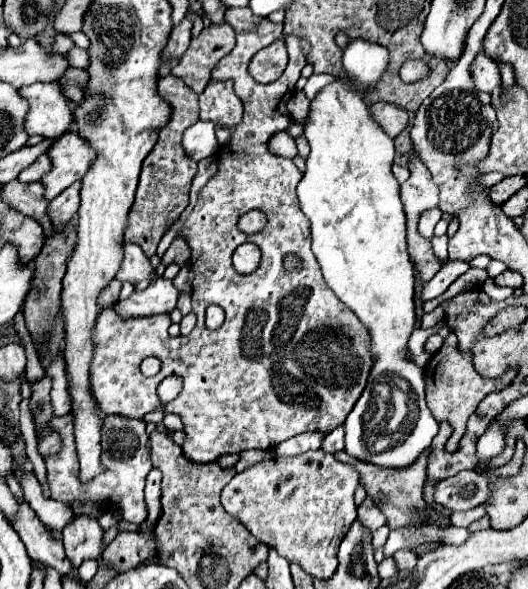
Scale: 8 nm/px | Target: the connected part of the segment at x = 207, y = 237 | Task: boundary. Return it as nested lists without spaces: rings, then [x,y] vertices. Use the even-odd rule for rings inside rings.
[[[263,20],[263,22],[261,22],[261,28],[257,28],[255,32],[237,34],[237,44],[235,44],[235,48],[233,48],[225,58],[221,58],[219,64],[217,64],[217,68],[213,70],[213,80],[227,80],[227,78],[233,78],[233,80],[235,80],[235,92],[237,92],[237,96],[241,98],[245,112],[243,112],[243,120],[241,120],[241,124],[237,126],[237,132],[233,134],[233,140],[229,142],[229,146],[223,146],[221,154],[217,152],[217,160],[219,160],[219,170],[217,170],[217,174],[201,188],[197,206],[191,210],[191,214],[187,216],[185,224],[183,224],[181,230],[179,230],[179,236],[185,238],[187,244],[189,244],[189,248],[191,248],[191,260],[189,260],[189,264],[191,264],[191,268],[193,268],[193,272],[195,272],[195,280],[193,280],[193,296],[191,296],[191,298],[193,298],[193,312],[197,314],[197,326],[193,328],[193,332],[191,332],[189,336],[177,336],[177,338],[171,338],[168,334],[168,329],[172,323],[169,314],[159,314],[149,316],[149,318],[125,318],[125,320],[123,320],[123,316],[117,314],[113,308],[105,308],[105,310],[99,314],[99,320],[97,320],[97,326],[95,326],[95,336],[93,336],[93,338],[95,338],[95,354],[93,354],[93,362],[91,362],[91,388],[93,388],[95,400],[99,402],[99,408],[101,408],[105,414],[119,414],[119,416],[125,416],[125,418],[143,418],[145,414],[149,414],[149,412],[153,412],[153,410],[157,410],[157,408],[163,408],[163,412],[175,412],[175,414],[179,414],[181,420],[183,420],[183,426],[185,426],[185,434],[187,434],[187,440],[185,440],[185,444],[183,444],[183,452],[185,452],[185,456],[187,456],[191,462],[197,462],[197,464],[215,462],[215,458],[221,456],[221,454],[237,454],[237,452],[247,450],[247,448],[263,448],[263,450],[269,450],[269,448],[277,446],[279,442],[283,442],[283,440],[287,440],[287,438],[291,438],[291,436],[297,436],[297,434],[301,434],[301,432],[311,432],[311,430],[325,430],[325,432],[331,432],[335,426],[344,423],[351,408],[353,408],[353,404],[355,404],[357,398],[361,396],[361,392],[363,392],[363,388],[365,388],[365,384],[367,384],[369,368],[371,368],[369,334],[365,332],[365,326],[357,320],[357,316],[353,316],[353,312],[349,312],[349,308],[345,308],[345,304],[341,304],[341,302],[337,300],[337,296],[333,296],[333,292],[329,290],[329,286],[325,284],[325,280],[323,280],[323,276],[321,276],[321,268],[319,268],[319,264],[317,264],[317,258],[313,256],[313,252],[311,252],[311,248],[309,248],[309,246],[311,246],[311,224],[309,224],[309,220],[305,218],[305,214],[301,212],[299,200],[297,200],[297,192],[295,192],[299,180],[303,178],[303,172],[301,172],[291,160],[281,158],[281,156],[273,156],[271,152],[267,152],[267,140],[269,140],[269,136],[271,136],[273,132],[287,130],[287,126],[291,124],[291,118],[289,118],[289,112],[287,112],[285,102],[293,96],[293,92],[295,92],[295,82],[299,80],[299,70],[303,70],[303,66],[307,64],[307,60],[305,60],[305,56],[299,56],[299,66],[287,66],[285,72],[283,72],[283,76],[281,76],[279,80],[271,82],[271,84],[259,84],[259,82],[255,82],[255,80],[251,78],[247,66],[249,66],[251,58],[255,56],[255,52],[259,52],[261,48],[265,48],[265,46],[269,46],[269,44],[273,44],[275,40],[281,40],[281,38],[283,38],[283,28],[281,28],[279,24],[273,24],[273,22],[269,22],[269,20]],[[253,208],[259,208],[261,212],[267,214],[267,226],[265,226],[263,232],[259,232],[259,234],[251,234],[251,236],[249,236],[249,234],[241,234],[241,232],[237,230],[237,220],[239,220],[239,216],[241,216],[243,212],[249,212],[249,210],[253,210]],[[243,242],[253,242],[253,244],[257,244],[257,246],[261,248],[261,252],[263,252],[263,258],[261,258],[259,268],[257,268],[253,274],[249,274],[249,276],[237,274],[237,270],[235,270],[233,264],[231,264],[231,254],[233,254],[233,250],[235,250],[239,244],[243,244]],[[285,254],[297,254],[297,256],[301,256],[301,258],[303,258],[303,266],[301,266],[301,268],[295,268],[293,272],[283,270],[283,256],[285,256]],[[209,304],[217,304],[217,306],[221,306],[221,308],[225,310],[225,322],[223,322],[223,326],[219,326],[217,330],[209,330],[209,328],[205,326],[205,308],[207,308]],[[147,356],[157,356],[157,358],[163,362],[159,374],[153,376],[153,378],[145,378],[145,376],[141,374],[141,370],[139,370],[139,364],[141,364],[143,358],[147,358]],[[167,374],[179,374],[179,376],[183,378],[185,384],[183,384],[183,392],[181,392],[173,402],[163,404],[161,398],[157,396],[157,386],[159,386],[159,382],[161,382]]]

